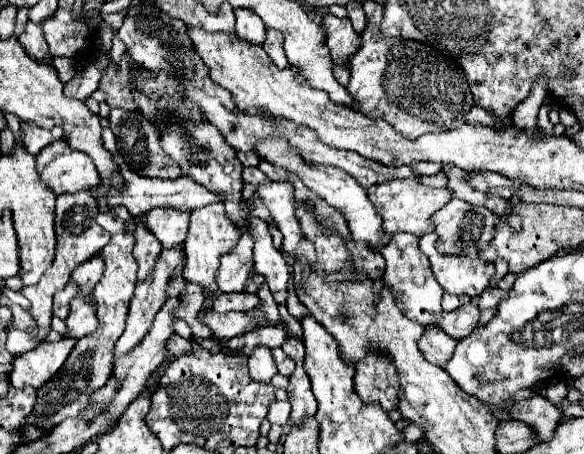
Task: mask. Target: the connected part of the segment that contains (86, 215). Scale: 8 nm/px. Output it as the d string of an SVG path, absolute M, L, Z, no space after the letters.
M88 190L74 192L74 194L64 194L64 196L56 198L56 242L58 242L56 244L56 258L36 286L24 286L22 288L22 294L32 302L30 314L38 322L38 330L34 332L34 336L38 336L38 338L44 338L50 332L54 294L68 284L68 280L72 276L72 270L78 264L92 258L110 240L110 234L96 222L96 216L98 216L98 200Z

